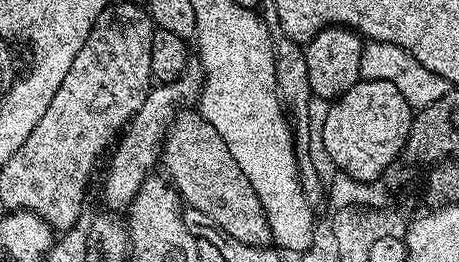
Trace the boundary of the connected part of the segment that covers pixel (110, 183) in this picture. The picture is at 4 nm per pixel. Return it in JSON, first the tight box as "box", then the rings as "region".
{"box":[101,60,205,212],"region":[[[190,60],[187,68],[173,82],[157,84],[152,87],[143,100],[143,108],[129,121],[116,143],[117,155],[109,162],[109,171],[105,174],[105,187],[101,194],[110,211],[121,212],[133,201],[133,197],[139,192],[146,178],[158,169],[159,159],[163,154],[163,147],[167,137],[167,131],[177,119],[182,110],[192,107],[201,97],[201,85],[205,83],[205,71],[201,69],[201,63]]]}

